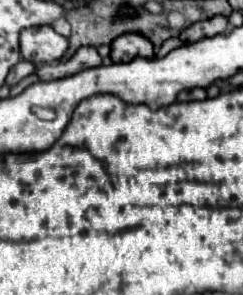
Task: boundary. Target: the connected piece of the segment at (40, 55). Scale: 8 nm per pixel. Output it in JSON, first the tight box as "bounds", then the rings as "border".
{"bounds":[21,25,67,63],"border":[[[49,25],[27,27],[21,31],[21,55],[25,61],[43,63],[57,61],[67,51],[67,39]]]}

